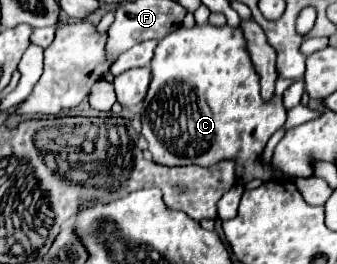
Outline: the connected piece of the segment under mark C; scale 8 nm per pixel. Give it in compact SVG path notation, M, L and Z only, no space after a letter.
M195 25L191 29L179 27L167 37L163 37L155 49L151 59L151 83L147 95L141 103L141 135L149 143L151 159L159 165L201 165L211 167L227 157L235 157L239 161L239 179L241 183L249 183L251 179L281 179L271 165L263 165L259 169L259 153L263 153L269 137L285 123L287 111L279 97L271 101L261 101L259 95L259 75L251 65L249 55L245 53L243 33L229 25Z

